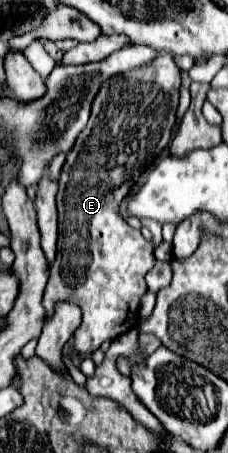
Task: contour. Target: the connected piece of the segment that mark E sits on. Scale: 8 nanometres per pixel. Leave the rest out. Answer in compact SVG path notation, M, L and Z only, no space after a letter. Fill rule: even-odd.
M161 54L139 74L127 74L129 80L107 80L91 108L91 118L85 130L79 134L73 150L67 154L59 176L57 212L59 212L59 240L57 258L49 266L49 282L43 296L47 314L53 312L57 300L71 300L83 310L83 322L75 330L75 348L81 354L95 352L103 340L113 340L131 330L139 322L139 302L147 292L145 274L153 268L153 244L147 242L141 230L133 230L121 216L121 202L129 196L141 174L165 152L171 142L175 126L175 110L179 104L181 70L171 54Z

